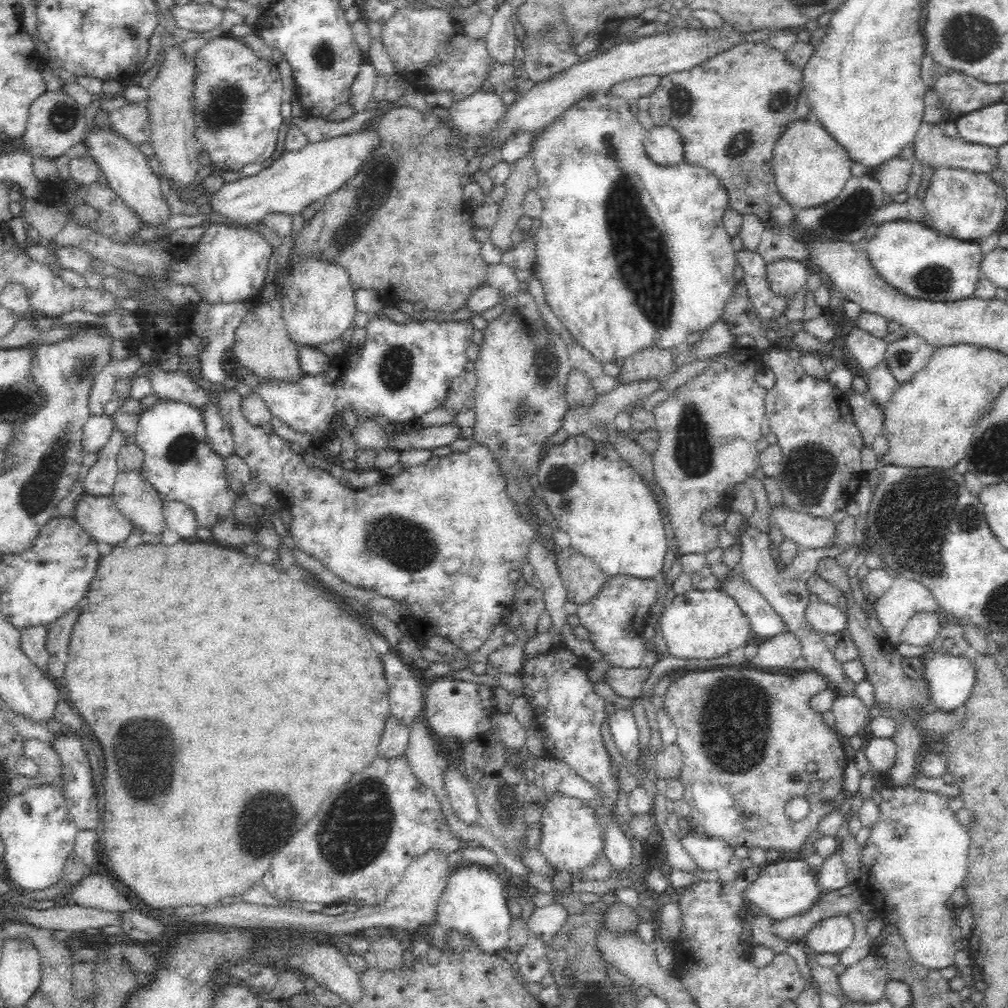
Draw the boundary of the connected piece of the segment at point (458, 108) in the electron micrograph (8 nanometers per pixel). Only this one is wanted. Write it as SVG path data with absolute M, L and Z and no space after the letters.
M494 90L475 92L449 108L454 126L466 134L490 132L504 110L506 104Z

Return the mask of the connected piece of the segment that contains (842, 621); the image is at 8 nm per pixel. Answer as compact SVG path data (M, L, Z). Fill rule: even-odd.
M817 599L805 611L805 620L818 633L841 634L846 629L847 614L838 606Z

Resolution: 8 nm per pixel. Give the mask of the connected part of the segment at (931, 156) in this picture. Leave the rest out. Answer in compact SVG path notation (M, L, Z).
M923 120L920 130L914 137L914 159L921 162L923 166L932 166L932 168L941 166L952 166L963 168L969 171L990 173L996 168L1001 168L1000 155L998 147L991 147L986 144L968 143L962 138L952 140L942 135L942 130L934 123L928 123Z

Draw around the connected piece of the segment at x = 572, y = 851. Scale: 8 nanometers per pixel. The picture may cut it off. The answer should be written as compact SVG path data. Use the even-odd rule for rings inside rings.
M554 794L552 798L547 800L546 807L541 815L542 838L540 838L540 843L537 848L544 858L546 858L546 862L548 862L550 866L553 866L556 872L566 870L566 872L573 874L572 880L577 882L580 880L579 877L584 873L585 868L602 854L604 836L601 819L602 816L599 812L592 809L585 800Z

